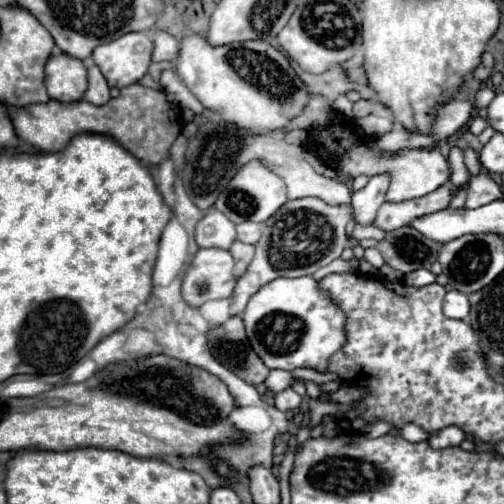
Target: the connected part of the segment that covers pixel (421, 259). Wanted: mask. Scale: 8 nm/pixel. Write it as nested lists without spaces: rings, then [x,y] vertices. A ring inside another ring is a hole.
[[[411,227],[385,233],[385,239],[379,241],[377,249],[381,251],[385,263],[401,273],[431,269],[439,255],[439,245]]]

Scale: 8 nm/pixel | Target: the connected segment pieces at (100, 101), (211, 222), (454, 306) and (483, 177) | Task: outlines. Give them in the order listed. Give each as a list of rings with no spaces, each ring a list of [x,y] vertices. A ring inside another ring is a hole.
[[[93,63],[87,65],[87,81],[89,81],[89,85],[87,85],[87,91],[85,91],[83,99],[93,103],[93,105],[105,105],[111,99],[109,85],[107,85],[105,77],[101,75],[99,67],[93,65]]]
[[[211,209],[195,227],[195,241],[199,247],[229,249],[235,241],[235,223],[227,221],[223,213]]]
[[[455,289],[447,291],[443,301],[443,313],[451,319],[465,319],[469,315],[469,299],[465,293],[459,293]]]
[[[479,173],[475,177],[471,177],[467,181],[467,209],[475,209],[481,205],[487,205],[495,199],[501,199],[503,189],[487,175],[487,173]]]

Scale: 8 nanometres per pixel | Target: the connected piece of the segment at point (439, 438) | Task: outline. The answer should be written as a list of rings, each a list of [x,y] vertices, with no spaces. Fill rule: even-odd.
[[[445,427],[441,431],[431,433],[429,445],[433,449],[445,449],[445,447],[451,447],[451,445],[461,445],[463,439],[465,439],[465,433],[459,427]]]

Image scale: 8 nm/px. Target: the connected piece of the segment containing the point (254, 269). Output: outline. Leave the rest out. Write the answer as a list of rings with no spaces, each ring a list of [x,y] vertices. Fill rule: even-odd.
[[[319,197],[287,201],[287,205],[283,205],[283,209],[279,209],[279,213],[275,213],[275,217],[271,217],[271,221],[263,225],[263,235],[255,245],[255,257],[245,275],[235,285],[231,299],[231,315],[241,315],[245,311],[249,297],[269,281],[277,277],[313,275],[319,267],[341,257],[341,251],[349,245],[345,237],[345,225],[349,221],[349,205],[327,205]]]

